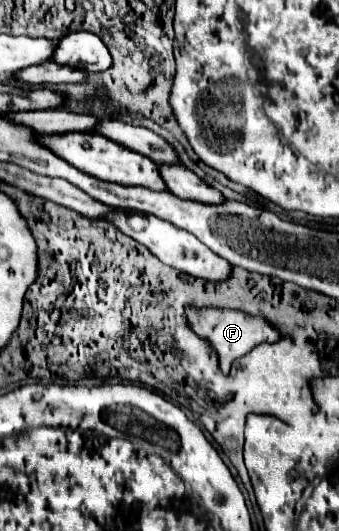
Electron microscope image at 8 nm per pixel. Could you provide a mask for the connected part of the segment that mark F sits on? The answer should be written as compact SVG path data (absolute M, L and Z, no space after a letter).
M186 308L188 312L188 322L192 326L192 330L196 334L200 334L202 338L210 340L214 350L218 352L220 356L220 368L222 372L228 372L230 370L230 364L248 354L256 344L262 344L262 342L276 342L280 338L278 330L266 322L264 318L260 316L248 316L240 310L216 310L216 308L200 308L200 310L194 310L194 308Z

